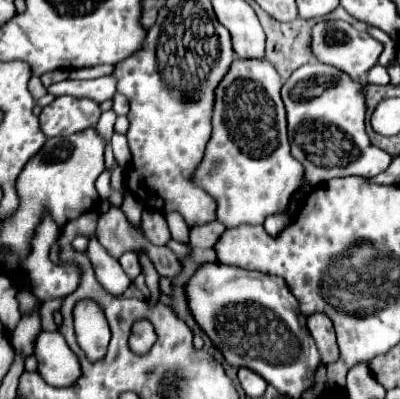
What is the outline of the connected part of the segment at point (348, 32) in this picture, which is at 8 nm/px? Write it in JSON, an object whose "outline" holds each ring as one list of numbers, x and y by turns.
{"outline":[[318,20,312,26,312,42,310,42,312,54,318,62,330,64,342,72,346,72,350,78,362,78,368,74,368,70,378,62,378,56,384,46,381,42,366,34,364,30,356,30,348,22,342,20]]}

